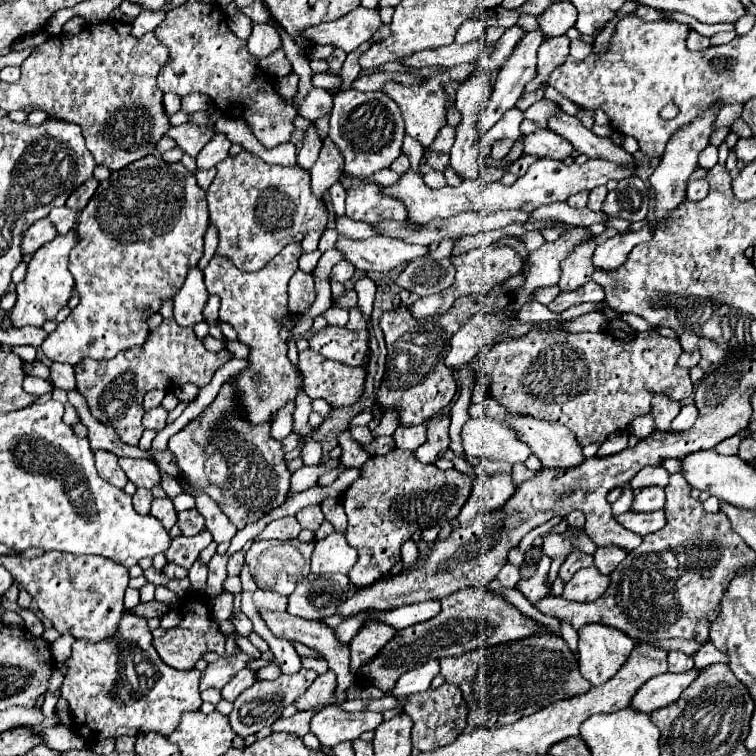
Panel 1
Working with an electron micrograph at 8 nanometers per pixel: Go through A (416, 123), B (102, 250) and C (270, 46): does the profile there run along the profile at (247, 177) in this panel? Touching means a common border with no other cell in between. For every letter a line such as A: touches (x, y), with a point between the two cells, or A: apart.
A: apart
B: touches (207, 206)
C: apart

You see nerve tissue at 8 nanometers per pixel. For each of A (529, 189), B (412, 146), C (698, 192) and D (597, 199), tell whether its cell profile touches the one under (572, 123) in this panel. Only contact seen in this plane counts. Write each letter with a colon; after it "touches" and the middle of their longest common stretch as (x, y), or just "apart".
A: touches (611, 161)
B: apart
C: apart
D: apart

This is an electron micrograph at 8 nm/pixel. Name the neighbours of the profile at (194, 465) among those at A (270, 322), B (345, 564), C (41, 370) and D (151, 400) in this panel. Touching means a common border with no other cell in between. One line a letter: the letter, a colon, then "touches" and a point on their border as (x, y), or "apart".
A: touches (240, 411)
B: apart
C: apart
D: apart

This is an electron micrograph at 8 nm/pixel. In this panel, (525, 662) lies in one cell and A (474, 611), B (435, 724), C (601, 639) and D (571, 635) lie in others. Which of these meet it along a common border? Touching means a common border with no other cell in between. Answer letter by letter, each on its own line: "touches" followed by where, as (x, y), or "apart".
A: touches (494, 644)
B: touches (462, 697)
C: touches (581, 673)
D: touches (567, 646)

